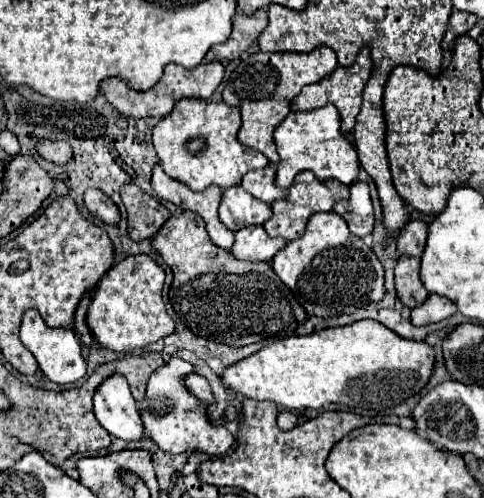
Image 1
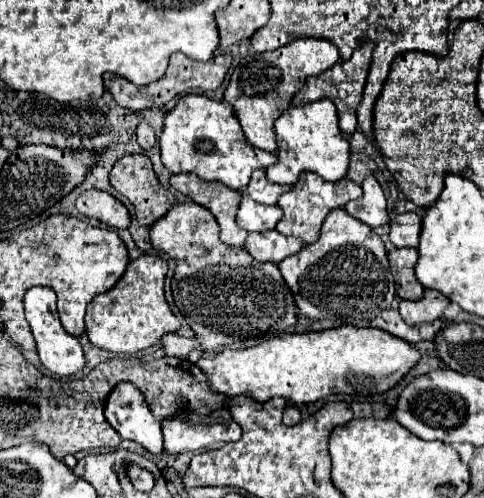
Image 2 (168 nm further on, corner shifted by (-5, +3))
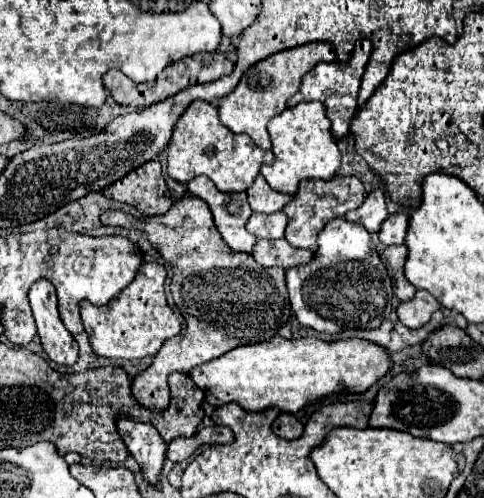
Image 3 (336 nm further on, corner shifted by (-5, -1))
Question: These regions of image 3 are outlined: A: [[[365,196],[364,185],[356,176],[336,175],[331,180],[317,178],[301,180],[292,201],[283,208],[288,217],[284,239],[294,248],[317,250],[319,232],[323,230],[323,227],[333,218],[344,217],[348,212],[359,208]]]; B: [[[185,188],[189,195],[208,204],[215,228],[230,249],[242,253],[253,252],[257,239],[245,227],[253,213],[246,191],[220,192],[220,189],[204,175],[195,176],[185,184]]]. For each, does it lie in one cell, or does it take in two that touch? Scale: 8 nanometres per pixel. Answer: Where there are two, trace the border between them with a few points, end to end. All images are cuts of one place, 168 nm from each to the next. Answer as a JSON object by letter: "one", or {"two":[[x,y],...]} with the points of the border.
{"A":"one","B":"one"}

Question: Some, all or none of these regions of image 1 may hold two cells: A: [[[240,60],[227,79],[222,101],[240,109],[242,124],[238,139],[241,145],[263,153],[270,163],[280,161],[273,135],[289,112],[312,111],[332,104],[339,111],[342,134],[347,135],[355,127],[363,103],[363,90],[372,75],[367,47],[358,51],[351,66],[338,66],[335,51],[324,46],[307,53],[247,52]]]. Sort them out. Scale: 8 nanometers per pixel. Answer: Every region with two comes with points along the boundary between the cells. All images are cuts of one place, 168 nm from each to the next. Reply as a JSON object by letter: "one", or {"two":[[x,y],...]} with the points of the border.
{"A":{"two":[[337,65],[329,74],[316,82],[307,84],[290,101],[290,111]]}}

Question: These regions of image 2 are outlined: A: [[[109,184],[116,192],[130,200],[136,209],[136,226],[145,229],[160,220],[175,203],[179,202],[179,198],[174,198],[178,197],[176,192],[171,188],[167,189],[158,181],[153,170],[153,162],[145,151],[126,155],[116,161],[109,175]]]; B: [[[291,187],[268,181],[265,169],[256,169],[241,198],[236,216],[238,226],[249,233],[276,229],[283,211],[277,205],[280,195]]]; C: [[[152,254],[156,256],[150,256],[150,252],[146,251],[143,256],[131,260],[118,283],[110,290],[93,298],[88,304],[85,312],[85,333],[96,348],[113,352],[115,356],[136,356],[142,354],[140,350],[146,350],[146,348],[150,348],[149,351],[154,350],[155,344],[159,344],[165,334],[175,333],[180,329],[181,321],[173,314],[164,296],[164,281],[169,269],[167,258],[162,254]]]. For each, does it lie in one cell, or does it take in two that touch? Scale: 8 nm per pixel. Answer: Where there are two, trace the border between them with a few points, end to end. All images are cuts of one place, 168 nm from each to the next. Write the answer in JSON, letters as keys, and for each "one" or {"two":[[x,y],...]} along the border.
{"A":"one","B":{"two":[[244,192],[251,199],[259,203],[276,205]]},"C":"one"}

